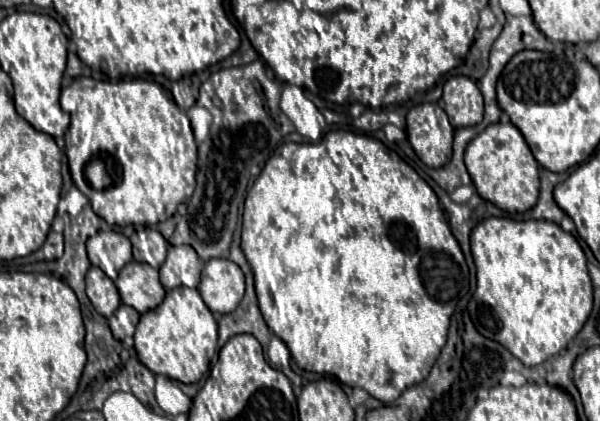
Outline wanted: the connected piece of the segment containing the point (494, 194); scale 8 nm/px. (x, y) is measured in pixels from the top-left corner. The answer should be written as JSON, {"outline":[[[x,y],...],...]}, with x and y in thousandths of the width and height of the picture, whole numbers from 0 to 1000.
{"outline":[[[825,290],[795,318],[775,356],[775,394],[798,466],[828,494],[848,508],[865,508],[885,499],[895,485],[898,390],[888,375],[872,318],[852,290]]]}

